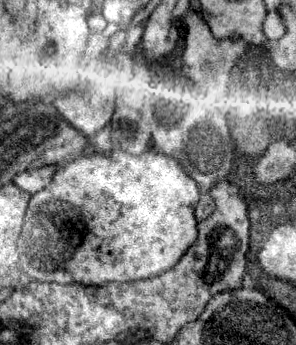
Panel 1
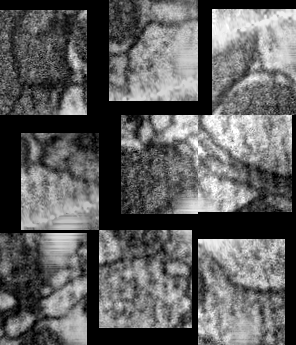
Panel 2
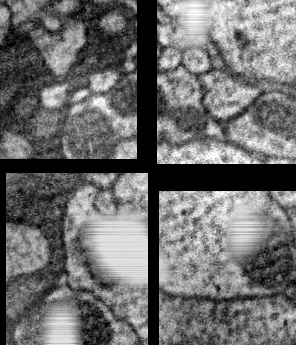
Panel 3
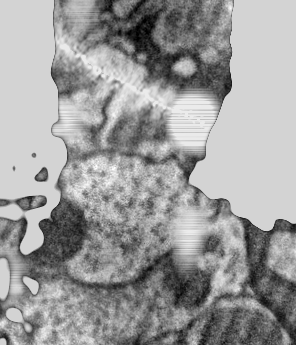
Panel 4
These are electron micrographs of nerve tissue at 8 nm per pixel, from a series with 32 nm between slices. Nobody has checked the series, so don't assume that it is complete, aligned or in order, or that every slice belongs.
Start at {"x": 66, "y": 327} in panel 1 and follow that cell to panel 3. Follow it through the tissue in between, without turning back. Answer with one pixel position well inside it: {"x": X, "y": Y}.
{"x": 261, "y": 337}

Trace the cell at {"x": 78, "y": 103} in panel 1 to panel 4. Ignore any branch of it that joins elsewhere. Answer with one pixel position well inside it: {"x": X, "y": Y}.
{"x": 87, "y": 105}

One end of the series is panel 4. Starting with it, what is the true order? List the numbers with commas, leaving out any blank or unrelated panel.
4, 2, 3, 1

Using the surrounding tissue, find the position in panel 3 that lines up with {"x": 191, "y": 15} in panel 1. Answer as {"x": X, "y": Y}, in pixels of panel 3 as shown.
{"x": 81, "y": 3}

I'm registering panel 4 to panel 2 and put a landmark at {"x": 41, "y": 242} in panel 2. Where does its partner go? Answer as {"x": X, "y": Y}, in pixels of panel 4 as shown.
{"x": 147, "y": 7}

